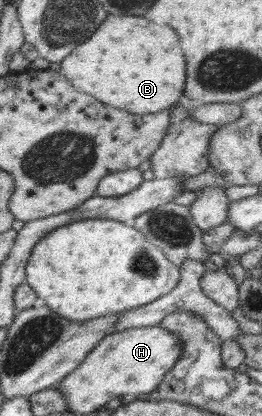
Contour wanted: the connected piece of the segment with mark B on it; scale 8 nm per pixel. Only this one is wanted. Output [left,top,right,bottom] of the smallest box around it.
[60,16,186,113]

